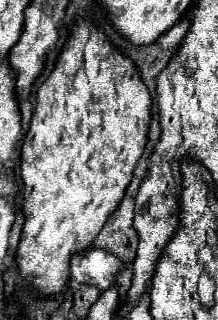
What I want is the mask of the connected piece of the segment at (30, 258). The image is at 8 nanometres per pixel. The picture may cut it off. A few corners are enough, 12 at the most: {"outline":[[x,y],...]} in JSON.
{"outline":[[78,21],[22,145],[22,285],[66,291],[146,145],[138,67]]}

